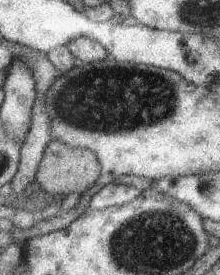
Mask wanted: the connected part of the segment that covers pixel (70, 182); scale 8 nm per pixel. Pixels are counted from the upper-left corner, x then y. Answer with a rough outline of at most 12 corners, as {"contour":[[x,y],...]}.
{"contour":[[47,144],[37,180],[51,195],[82,193],[98,182],[93,150]]}

